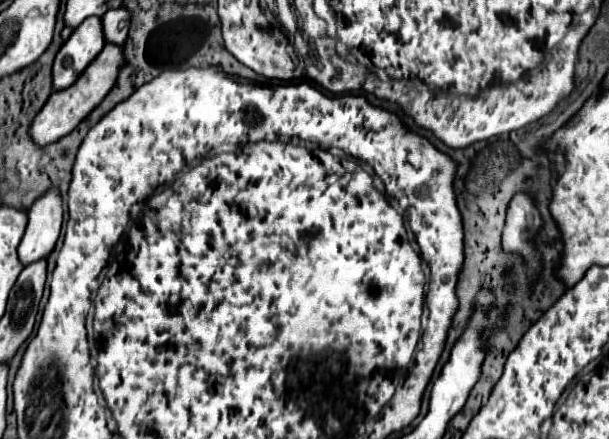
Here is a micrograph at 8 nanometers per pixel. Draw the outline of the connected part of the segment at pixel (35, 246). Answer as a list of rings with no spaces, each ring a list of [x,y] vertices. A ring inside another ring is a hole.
[[[48,191],[28,211],[28,225],[18,247],[20,263],[26,267],[34,261],[46,259],[60,235],[62,227],[62,201],[58,191]]]

